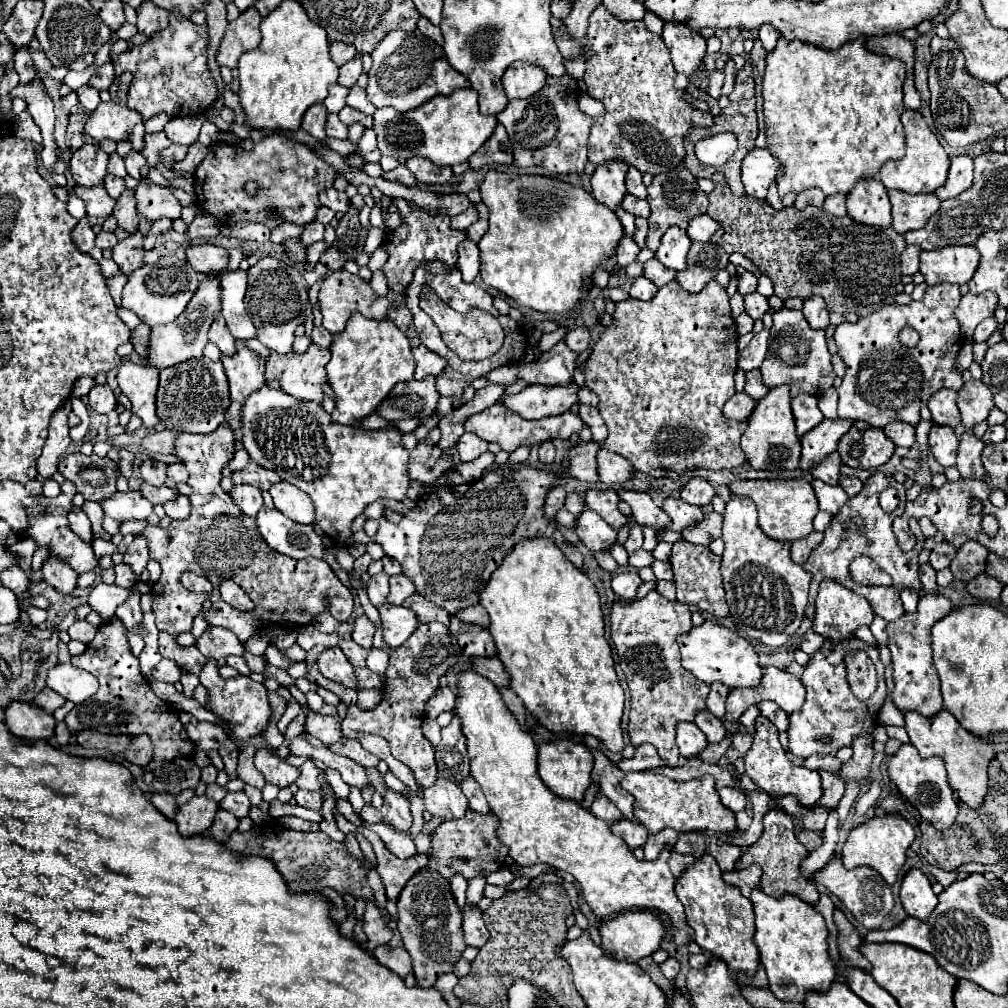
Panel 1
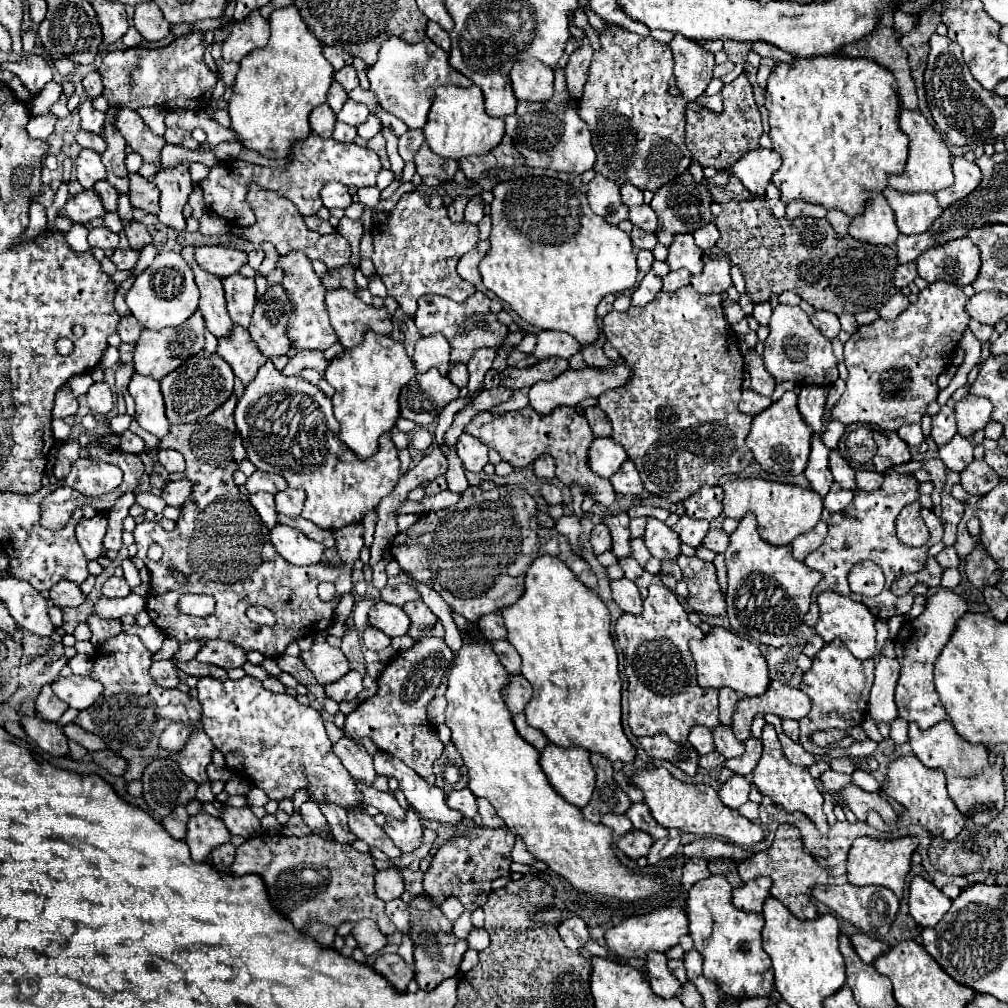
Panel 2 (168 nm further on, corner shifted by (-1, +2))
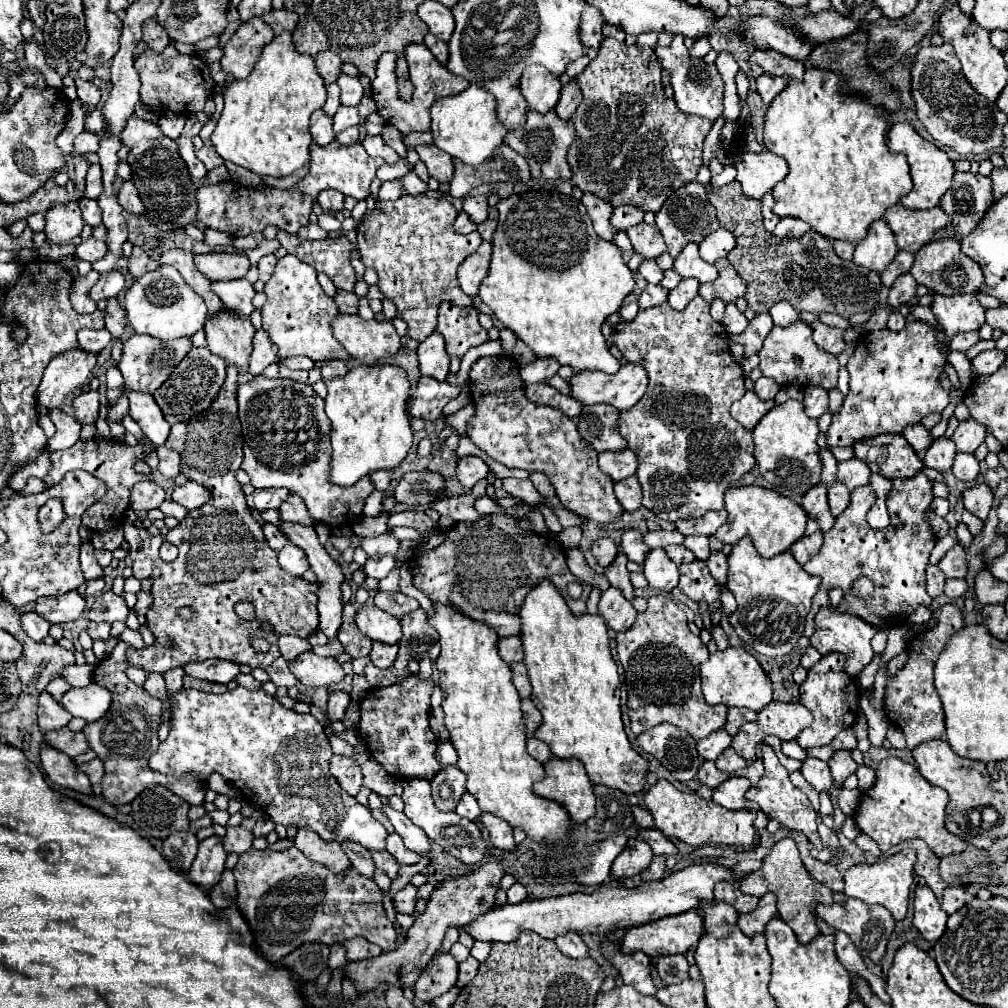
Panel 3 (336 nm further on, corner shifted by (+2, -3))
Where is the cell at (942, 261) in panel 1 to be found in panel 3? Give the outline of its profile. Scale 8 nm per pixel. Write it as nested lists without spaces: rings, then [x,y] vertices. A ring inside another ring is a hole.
[[[940,238],[940,240],[928,242],[926,248],[922,248],[922,252],[918,252],[910,274],[914,276],[914,280],[918,284],[922,284],[942,296],[976,294],[976,292],[980,292],[980,288],[984,284],[984,274],[982,274],[980,266],[960,250],[960,242],[956,238]]]

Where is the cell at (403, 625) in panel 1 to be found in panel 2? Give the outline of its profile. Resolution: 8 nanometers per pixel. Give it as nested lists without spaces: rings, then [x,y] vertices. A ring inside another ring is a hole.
[[[377,601],[369,611],[369,623],[383,631],[389,637],[405,635],[409,629],[409,617],[397,605],[389,605],[385,601]]]

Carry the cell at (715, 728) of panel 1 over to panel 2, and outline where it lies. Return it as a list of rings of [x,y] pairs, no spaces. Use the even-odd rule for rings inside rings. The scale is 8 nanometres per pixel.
[[[719,725],[713,729],[713,741],[715,741],[715,749],[723,753],[727,759],[739,757],[745,751],[745,745],[735,737],[733,729],[725,725]]]

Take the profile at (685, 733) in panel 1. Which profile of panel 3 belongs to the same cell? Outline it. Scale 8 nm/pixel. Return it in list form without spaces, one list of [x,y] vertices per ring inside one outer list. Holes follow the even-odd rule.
[[[718,730],[718,732],[712,732],[710,736],[702,738],[696,748],[704,760],[716,760],[730,746],[730,742],[732,742],[732,736],[726,730]]]

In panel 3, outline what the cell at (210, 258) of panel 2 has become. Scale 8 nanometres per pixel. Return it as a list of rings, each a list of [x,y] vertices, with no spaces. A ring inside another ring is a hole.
[[[198,254],[196,268],[210,280],[244,278],[250,260],[244,254]]]

